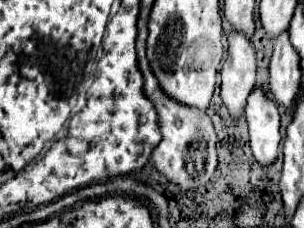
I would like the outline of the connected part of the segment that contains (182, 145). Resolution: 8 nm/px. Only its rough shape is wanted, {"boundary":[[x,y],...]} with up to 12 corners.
{"boundary":[[137,47],[145,95],[159,111],[159,175],[183,191],[217,169],[209,115],[171,101]]}

